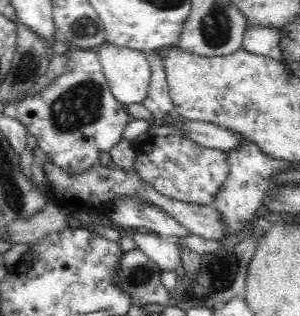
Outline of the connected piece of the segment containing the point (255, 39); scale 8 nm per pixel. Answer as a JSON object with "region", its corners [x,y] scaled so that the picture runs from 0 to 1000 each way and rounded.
{"region":[[[827,89],[810,117],[807,149],[827,168],[873,174],[920,193],[947,196],[933,155],[937,111],[927,95],[900,89]]]}

